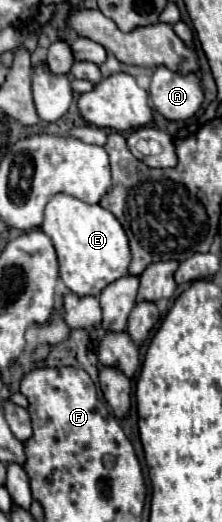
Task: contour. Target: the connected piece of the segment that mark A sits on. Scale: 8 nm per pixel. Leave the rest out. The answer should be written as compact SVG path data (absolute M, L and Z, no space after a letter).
M160 65L150 83L154 109L170 121L188 121L200 109L204 93L198 73L180 75Z

